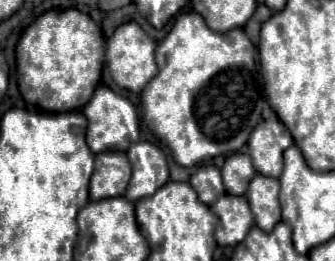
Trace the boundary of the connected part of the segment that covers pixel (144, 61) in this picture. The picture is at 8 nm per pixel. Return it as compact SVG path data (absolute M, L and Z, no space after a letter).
M135 22L121 24L113 32L113 36L107 40L107 66L109 66L111 76L119 88L139 94L145 88L145 84L157 74L155 42L141 30L139 24L135 24Z

